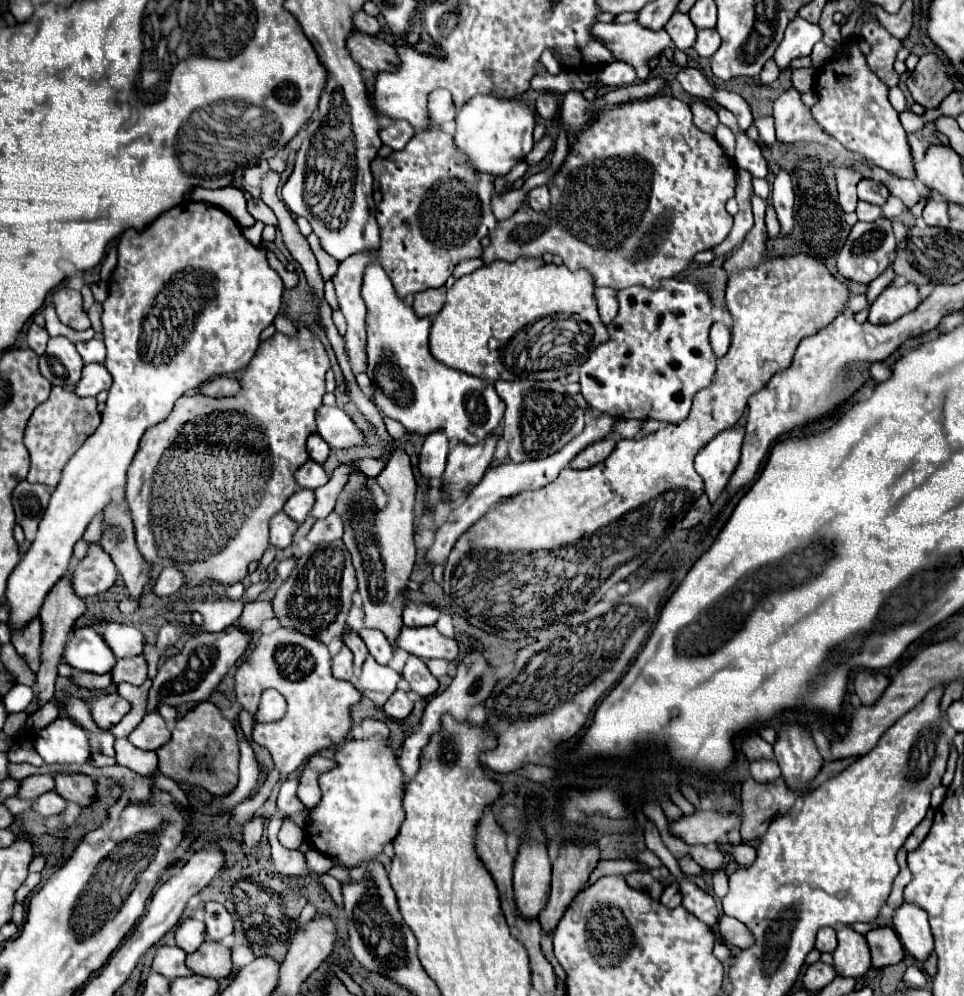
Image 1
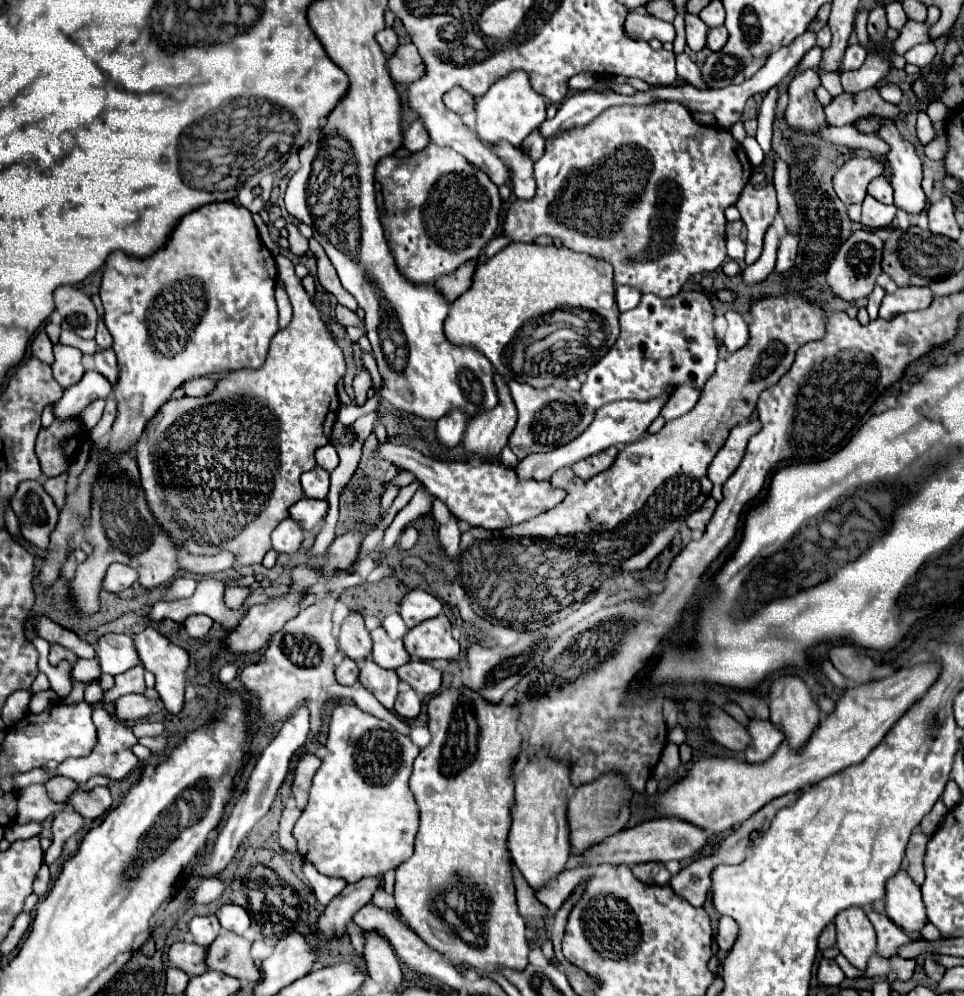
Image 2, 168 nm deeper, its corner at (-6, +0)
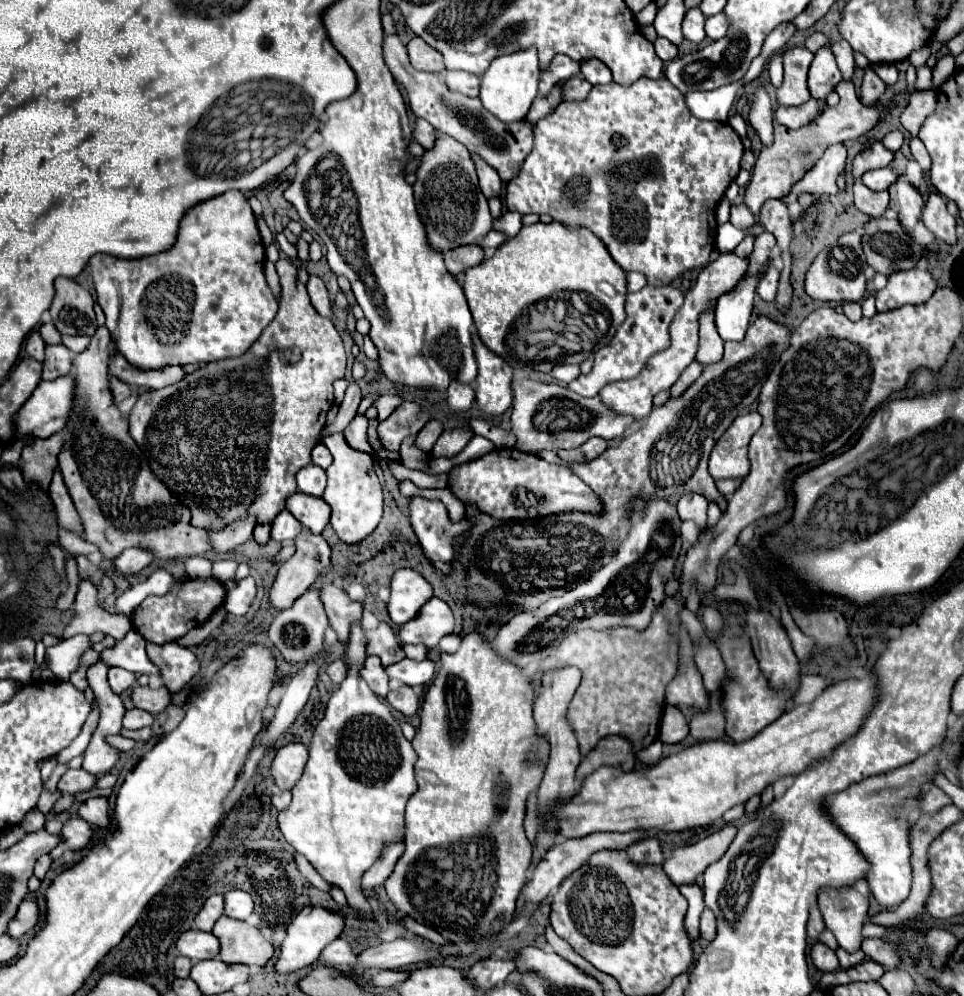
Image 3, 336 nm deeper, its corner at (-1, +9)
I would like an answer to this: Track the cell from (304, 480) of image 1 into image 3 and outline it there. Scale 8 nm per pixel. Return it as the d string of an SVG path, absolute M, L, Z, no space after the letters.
M313 463L307 465L307 467L303 467L303 469L297 473L297 489L299 489L301 493L321 497L323 491L325 491L325 483L327 483L325 469L321 469L321 467L313 465Z

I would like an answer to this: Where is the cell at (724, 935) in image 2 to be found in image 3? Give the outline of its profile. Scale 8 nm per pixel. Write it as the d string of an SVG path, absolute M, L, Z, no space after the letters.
M705 909L701 915L701 937L711 941L711 939L715 939L715 931L717 931L715 913L711 909Z

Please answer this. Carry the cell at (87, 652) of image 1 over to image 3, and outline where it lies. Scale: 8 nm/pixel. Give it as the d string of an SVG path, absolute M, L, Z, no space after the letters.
M131 629L113 647L103 649L99 661L109 663L109 667L123 667L133 673L157 673L157 667L145 653L145 639L135 629Z

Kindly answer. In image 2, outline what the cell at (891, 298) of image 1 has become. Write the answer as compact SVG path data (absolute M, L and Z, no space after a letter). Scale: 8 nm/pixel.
M906 286L898 288L894 294L886 294L880 306L880 318L888 320L904 312L912 310L924 310L930 306L934 294L930 288L918 288L918 286Z

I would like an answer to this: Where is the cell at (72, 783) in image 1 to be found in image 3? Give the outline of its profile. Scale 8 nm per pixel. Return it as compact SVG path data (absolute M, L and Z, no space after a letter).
M91 797L81 803L79 807L79 817L83 817L87 823L93 823L97 827L107 827L109 825L109 805L105 797Z

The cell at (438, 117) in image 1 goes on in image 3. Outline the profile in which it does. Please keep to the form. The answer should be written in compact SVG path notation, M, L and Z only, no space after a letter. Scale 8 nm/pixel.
M447 71L445 73L445 83L451 91L463 93L467 97L477 97L479 95L479 77L471 75L467 71Z

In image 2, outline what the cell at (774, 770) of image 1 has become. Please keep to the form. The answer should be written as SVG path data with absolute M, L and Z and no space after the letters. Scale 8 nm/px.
M760 718L750 720L748 734L750 734L750 744L744 750L744 756L752 764L770 758L784 740L784 732L780 728L776 728L770 720L760 720Z

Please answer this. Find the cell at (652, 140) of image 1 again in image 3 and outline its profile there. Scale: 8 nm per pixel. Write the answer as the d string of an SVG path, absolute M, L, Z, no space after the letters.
M661 77L657 81L653 79L639 79L629 87L621 87L617 83L609 85L595 85L585 101L563 101L551 115L543 117L535 129L535 145L529 157L525 159L521 173L507 185L505 193L505 207L509 211L517 211L521 215L525 213L537 213L537 215L551 215L553 221L563 223L569 229L581 229L587 227L591 233L595 233L605 247L609 249L613 261L623 269L623 271L637 271L647 277L647 285L651 287L663 287L669 285L673 279L677 279L681 273L695 269L695 267L705 267L711 259L713 247L715 247L715 233L717 233L717 219L715 219L715 207L723 199L725 189L735 181L739 169L741 169L741 157L743 157L743 143L739 135L733 131L729 123L721 121L701 121L693 117L685 105L683 93L675 91L671 83Z

